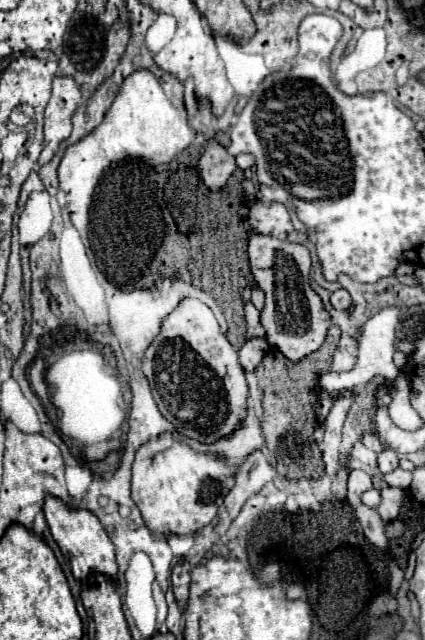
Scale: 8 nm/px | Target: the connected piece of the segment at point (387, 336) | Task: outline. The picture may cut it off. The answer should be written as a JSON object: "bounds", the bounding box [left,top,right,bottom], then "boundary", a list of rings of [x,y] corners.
{"bounds":[342,308,400,386],"boundary":[[[384,308],[364,324],[358,362],[354,370],[342,374],[348,376],[348,386],[364,386],[376,374],[384,376],[386,380],[394,380],[398,376],[400,370],[392,362],[392,356],[398,350],[394,344],[396,324],[398,308]]]}

